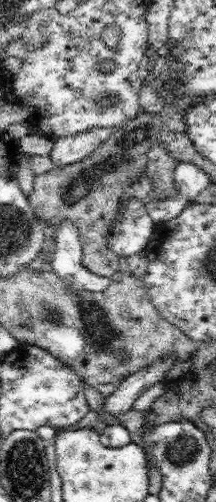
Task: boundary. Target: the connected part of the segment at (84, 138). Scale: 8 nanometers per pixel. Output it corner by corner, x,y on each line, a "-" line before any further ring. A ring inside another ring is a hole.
93,127
77,135
69,135
54,139
50,158
55,168
65,168
67,165
83,161
103,140
106,140
119,127

